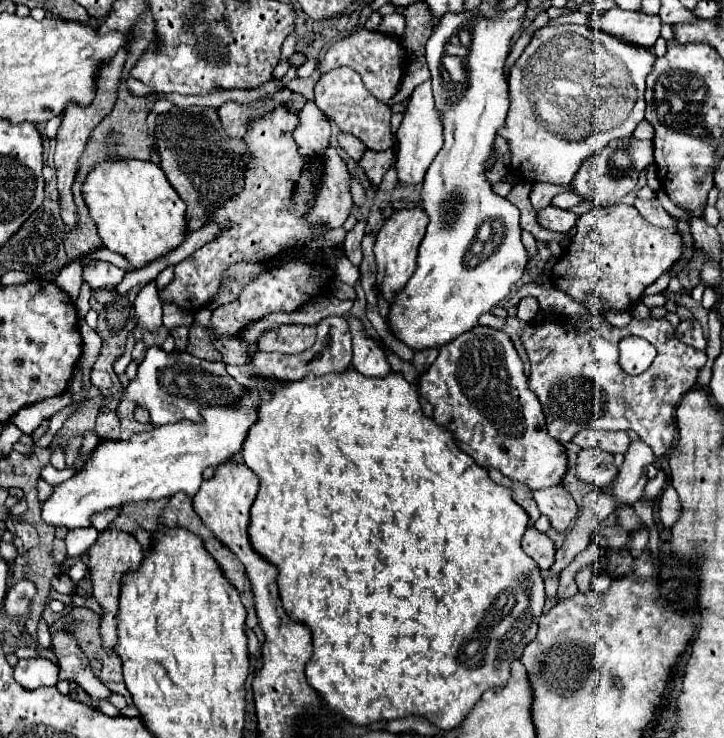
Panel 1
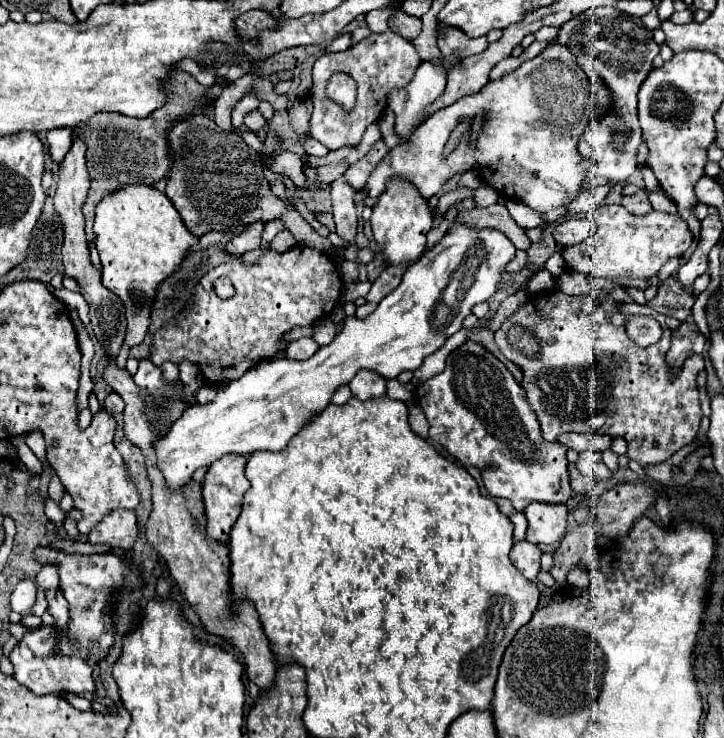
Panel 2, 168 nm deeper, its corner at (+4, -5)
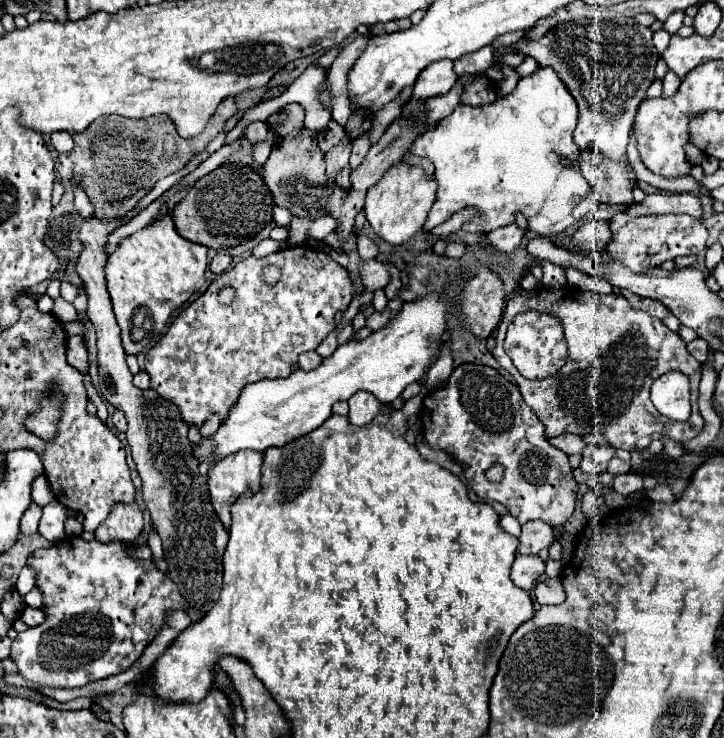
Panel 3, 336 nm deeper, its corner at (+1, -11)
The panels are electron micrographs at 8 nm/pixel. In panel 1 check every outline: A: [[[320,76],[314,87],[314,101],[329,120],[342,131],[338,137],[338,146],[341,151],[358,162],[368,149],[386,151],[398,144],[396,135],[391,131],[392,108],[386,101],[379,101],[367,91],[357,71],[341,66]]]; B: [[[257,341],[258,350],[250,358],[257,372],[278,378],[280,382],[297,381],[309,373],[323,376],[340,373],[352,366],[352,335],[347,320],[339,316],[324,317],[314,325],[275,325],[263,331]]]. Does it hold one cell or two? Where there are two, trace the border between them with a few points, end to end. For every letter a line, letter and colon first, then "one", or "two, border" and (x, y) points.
A: two, border (342, 132), (348, 132), (356, 136), (368, 148)
B: two, border (316, 326), (312, 344), (299, 352), (288, 354), (258, 350)

